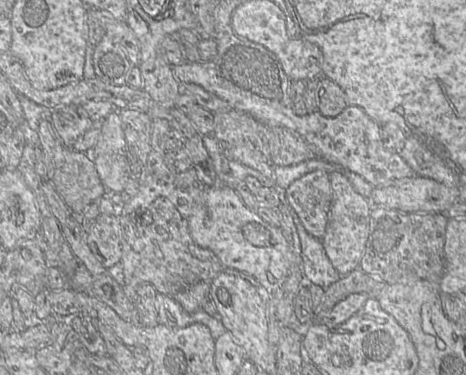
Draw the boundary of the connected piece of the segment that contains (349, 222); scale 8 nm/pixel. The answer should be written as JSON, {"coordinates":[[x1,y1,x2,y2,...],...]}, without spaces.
{"coordinates":[[339,171,328,173,333,191,329,220,322,243,328,258,341,276,359,269,369,235,372,204,360,195,349,179]]}

